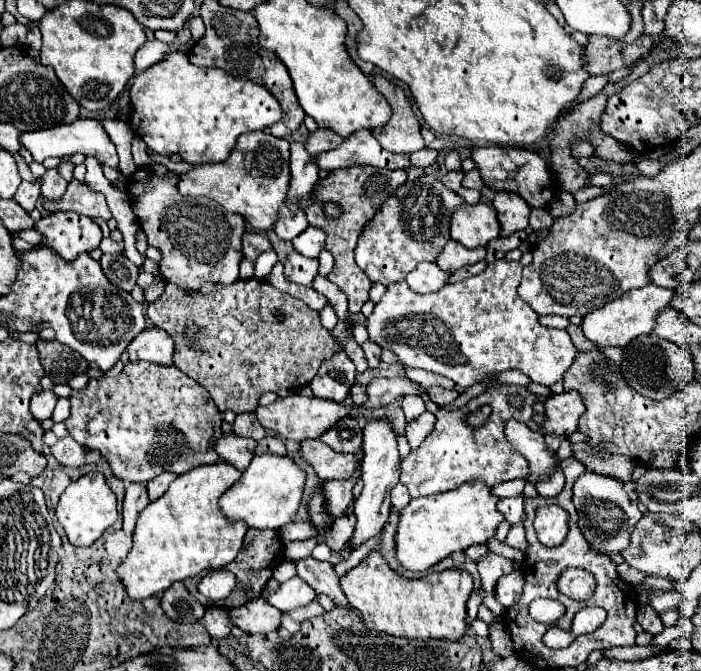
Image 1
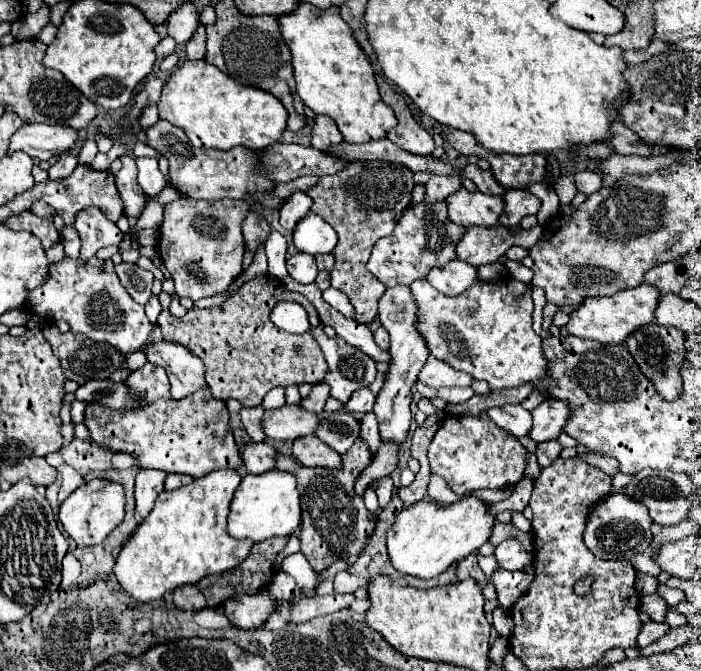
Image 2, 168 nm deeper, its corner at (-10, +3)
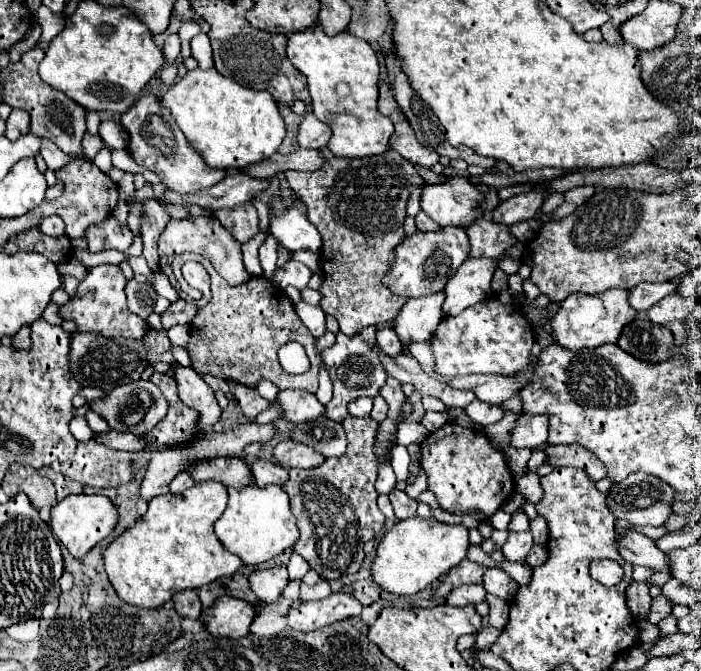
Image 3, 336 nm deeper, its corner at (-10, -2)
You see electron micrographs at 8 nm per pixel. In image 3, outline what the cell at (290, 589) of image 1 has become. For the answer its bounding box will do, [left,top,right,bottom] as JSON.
[287,552,309,580]

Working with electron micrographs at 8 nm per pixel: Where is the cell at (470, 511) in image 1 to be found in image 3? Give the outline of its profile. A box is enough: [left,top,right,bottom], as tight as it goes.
[373,518,469,594]

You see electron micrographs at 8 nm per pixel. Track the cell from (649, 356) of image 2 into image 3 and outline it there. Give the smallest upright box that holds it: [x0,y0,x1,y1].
[617,316,675,364]

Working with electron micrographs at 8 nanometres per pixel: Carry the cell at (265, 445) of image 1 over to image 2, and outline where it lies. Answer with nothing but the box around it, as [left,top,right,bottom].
[277,437,375,573]

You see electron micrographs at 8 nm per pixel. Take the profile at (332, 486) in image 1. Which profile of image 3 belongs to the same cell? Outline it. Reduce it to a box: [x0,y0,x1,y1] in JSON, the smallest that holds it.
[371,396,387,422]

